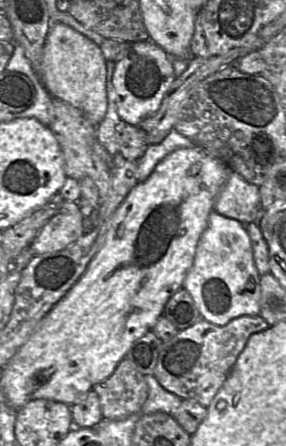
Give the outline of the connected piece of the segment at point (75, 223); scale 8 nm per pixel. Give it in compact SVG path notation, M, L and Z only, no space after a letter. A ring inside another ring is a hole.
M64 200L59 211L42 227L30 247L35 255L60 251L84 234L78 204Z

